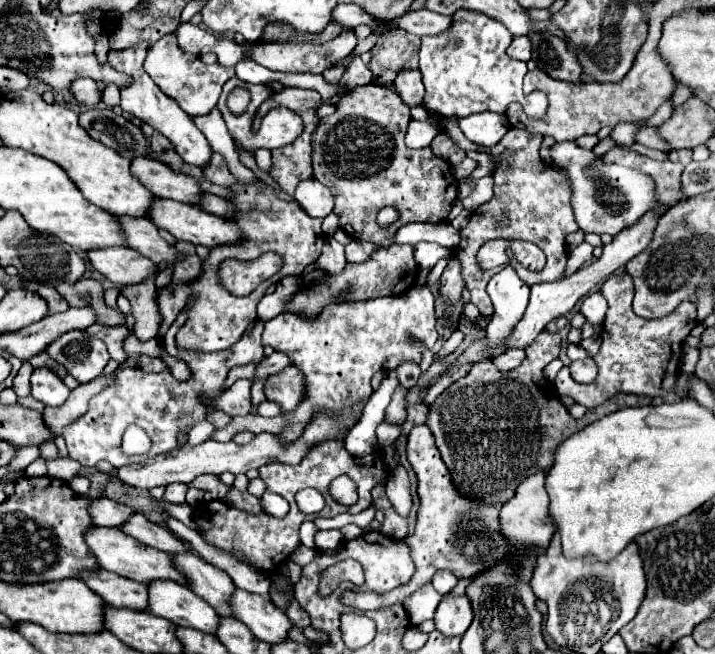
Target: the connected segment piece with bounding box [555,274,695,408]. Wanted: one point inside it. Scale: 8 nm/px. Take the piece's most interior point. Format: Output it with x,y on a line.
640,356

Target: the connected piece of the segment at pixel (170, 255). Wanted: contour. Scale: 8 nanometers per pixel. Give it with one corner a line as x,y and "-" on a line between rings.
123,216
119,220
121,220
123,234
127,238
129,248
135,248
137,252
147,256
155,264
161,264
161,262
175,264
177,258
183,258
183,254
175,248
175,242
173,244
165,242
159,236
157,226
151,220
147,220
147,218
131,218
131,216

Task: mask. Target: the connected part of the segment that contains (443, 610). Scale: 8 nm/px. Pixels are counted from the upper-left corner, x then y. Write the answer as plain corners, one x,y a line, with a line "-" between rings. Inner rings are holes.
445,594
437,612
435,626
443,636
463,636
473,620
471,600
467,596

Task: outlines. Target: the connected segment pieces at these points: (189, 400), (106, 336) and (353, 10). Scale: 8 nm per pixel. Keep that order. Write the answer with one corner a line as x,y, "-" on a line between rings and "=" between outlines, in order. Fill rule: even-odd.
184,310
177,316
167,330
165,342
167,342
167,352
175,358
181,358
187,362
191,368
193,376
185,382
177,382
169,368
161,374
145,374
145,372
131,372
131,368
123,368
115,374
115,382
109,384
105,390
101,390
97,396
89,400
89,410
71,422
69,426
63,428
61,436
67,442
69,458
77,460
81,466
95,466
101,460
107,460
113,468
121,468
123,464
139,462
141,456
127,456
121,452
121,438
123,438
123,428
129,424
137,424
147,432
151,438
151,450
145,454
145,458
159,456
163,452
169,452
171,448
177,448
177,432
179,430
189,430
193,424
205,420
207,406
197,398
199,392
215,398
219,396
219,388
225,382
229,370
233,366
249,364
249,362
259,362
263,356
263,344
261,344
261,332
263,332
263,321
257,319
251,323
251,328
245,331
243,340
235,344
231,350
223,352
199,352
199,350
181,350
177,348
175,335
185,324
187,311
=
91,324
87,330
85,330
89,336
95,336
95,338
101,338
107,348
109,348
109,354
113,360
117,360
119,364
123,364
129,354
125,354
123,350
123,342
125,338
129,336
129,328
127,324
119,324
119,326
101,326
101,324
=
339,4
333,12
333,20
347,28
367,24
371,26
373,32
383,32
389,26
389,24
377,24
377,20
371,20
371,16
367,16
367,12
363,12
363,8
359,8
357,4

